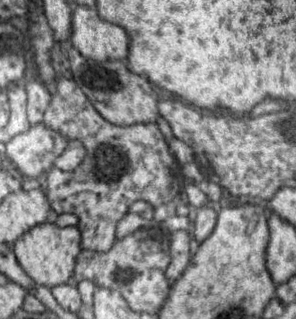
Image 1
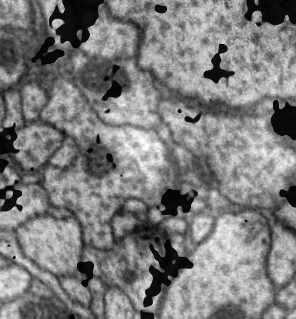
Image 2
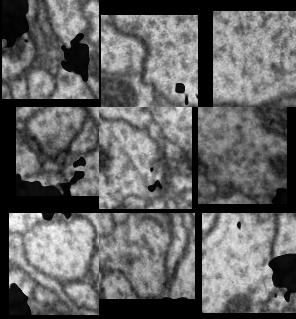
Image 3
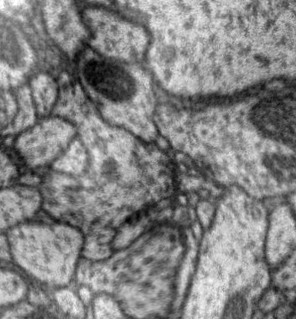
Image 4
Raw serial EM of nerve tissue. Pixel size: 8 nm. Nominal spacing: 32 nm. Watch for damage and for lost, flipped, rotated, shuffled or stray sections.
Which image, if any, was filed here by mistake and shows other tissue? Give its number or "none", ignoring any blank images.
none

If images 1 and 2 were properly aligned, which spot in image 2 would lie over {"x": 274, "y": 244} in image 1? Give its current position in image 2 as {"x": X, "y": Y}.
{"x": 274, "y": 253}

